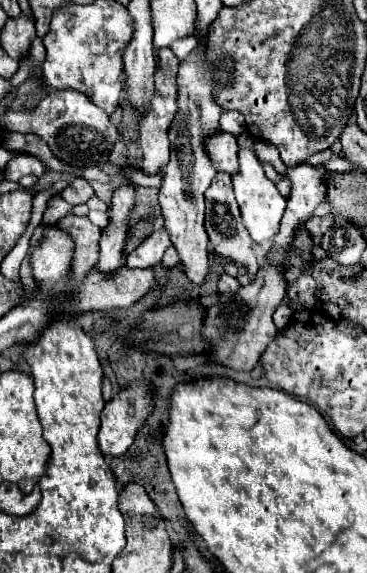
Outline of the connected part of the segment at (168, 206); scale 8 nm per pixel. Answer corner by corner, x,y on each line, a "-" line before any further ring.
207,32
197,36
197,46
193,52
181,62
177,74
177,114
169,128
169,142
171,142
171,160
161,168
163,184
159,188
159,204
165,218
165,228
173,246
177,248
181,262
185,266
185,274
193,284
201,284
209,270
209,238
203,226
205,202
203,192
209,188
213,176
217,174
205,144
213,136
221,132
219,118
225,112
217,104
217,94
233,82
235,62
231,58
211,62
207,58

